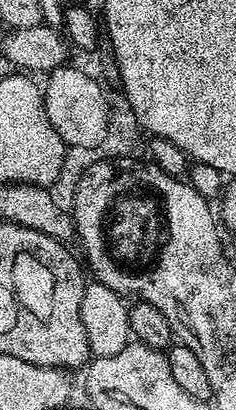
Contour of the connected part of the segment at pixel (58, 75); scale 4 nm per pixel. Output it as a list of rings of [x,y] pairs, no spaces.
[[[64,63],[46,74],[47,86],[42,86],[43,106],[45,115],[49,115],[49,123],[53,123],[53,131],[61,135],[64,143],[73,147],[94,145],[101,137],[103,130],[109,125],[109,102],[103,94],[104,86],[98,80],[94,81],[83,69],[74,69],[71,63]]]

